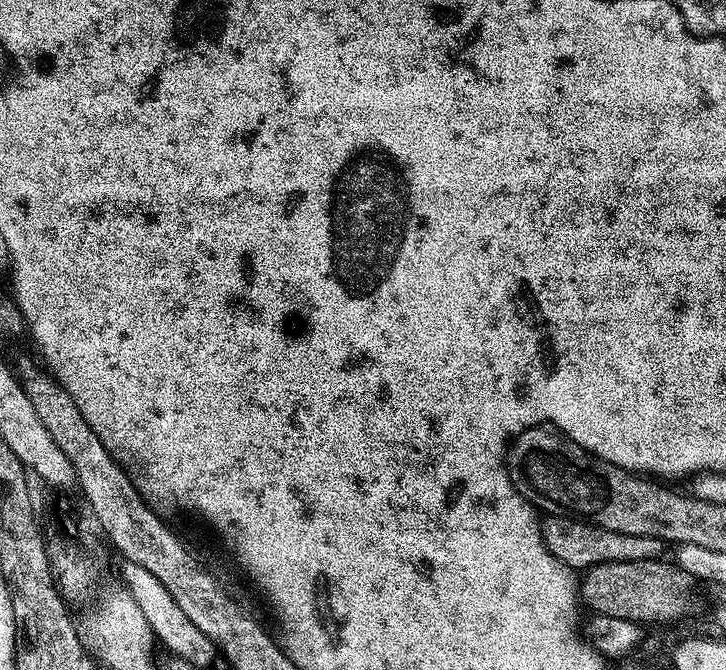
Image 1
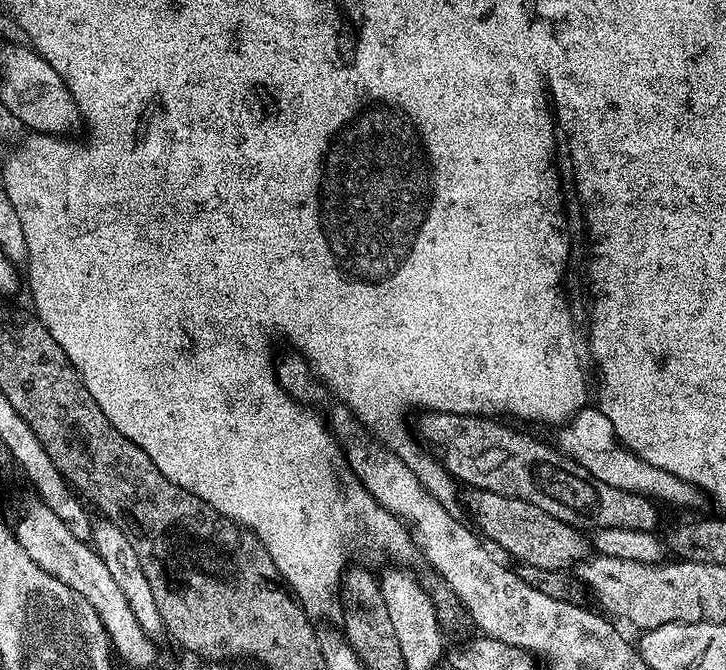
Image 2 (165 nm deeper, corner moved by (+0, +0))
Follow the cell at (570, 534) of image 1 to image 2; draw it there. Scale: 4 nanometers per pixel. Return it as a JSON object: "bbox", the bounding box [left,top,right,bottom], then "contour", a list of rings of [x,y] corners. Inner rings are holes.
{"bbox":[467,489,589,571],"contour":[[[477,489],[467,494],[468,508],[475,515],[474,520],[481,528],[479,531],[516,557],[514,559],[519,563],[561,571],[588,559],[589,537],[572,525],[546,514],[546,510],[538,510],[538,506],[530,502],[494,494],[493,491]]]}

